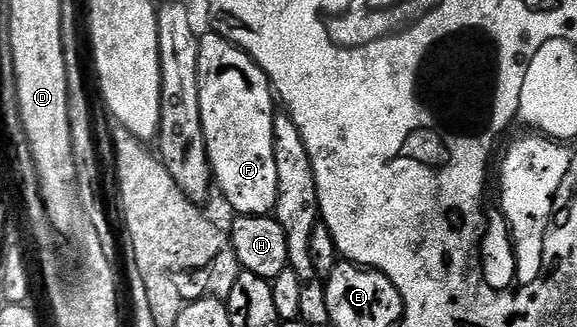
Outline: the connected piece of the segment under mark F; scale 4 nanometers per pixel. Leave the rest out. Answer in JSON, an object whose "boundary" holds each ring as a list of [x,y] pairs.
{"boundary":[[[202,33],[198,38],[200,59],[200,119],[204,127],[204,139],[210,161],[213,184],[222,197],[243,217],[265,217],[273,214],[278,194],[276,158],[273,155],[273,125],[276,116],[276,97],[266,73],[233,40],[218,33]]]}

